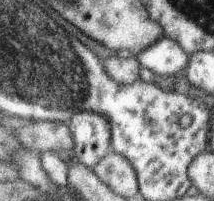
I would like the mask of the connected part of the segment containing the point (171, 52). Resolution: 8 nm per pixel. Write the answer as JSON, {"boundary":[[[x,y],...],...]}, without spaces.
{"boundary":[[[164,36],[158,43],[142,51],[137,58],[143,67],[150,69],[154,74],[168,77],[185,71],[190,63],[190,56],[177,41]]]}

